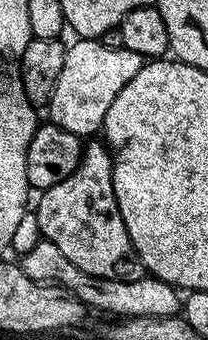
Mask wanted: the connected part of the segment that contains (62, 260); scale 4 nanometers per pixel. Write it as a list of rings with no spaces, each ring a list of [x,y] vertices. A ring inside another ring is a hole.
[[[40,240],[29,253],[19,258],[20,269],[34,281],[46,285],[60,285],[73,294],[89,310],[97,309],[100,313],[109,313],[112,319],[130,317],[180,317],[182,313],[182,297],[175,285],[162,279],[145,275],[133,281],[122,279],[102,279],[98,275],[86,275],[54,243]]]

